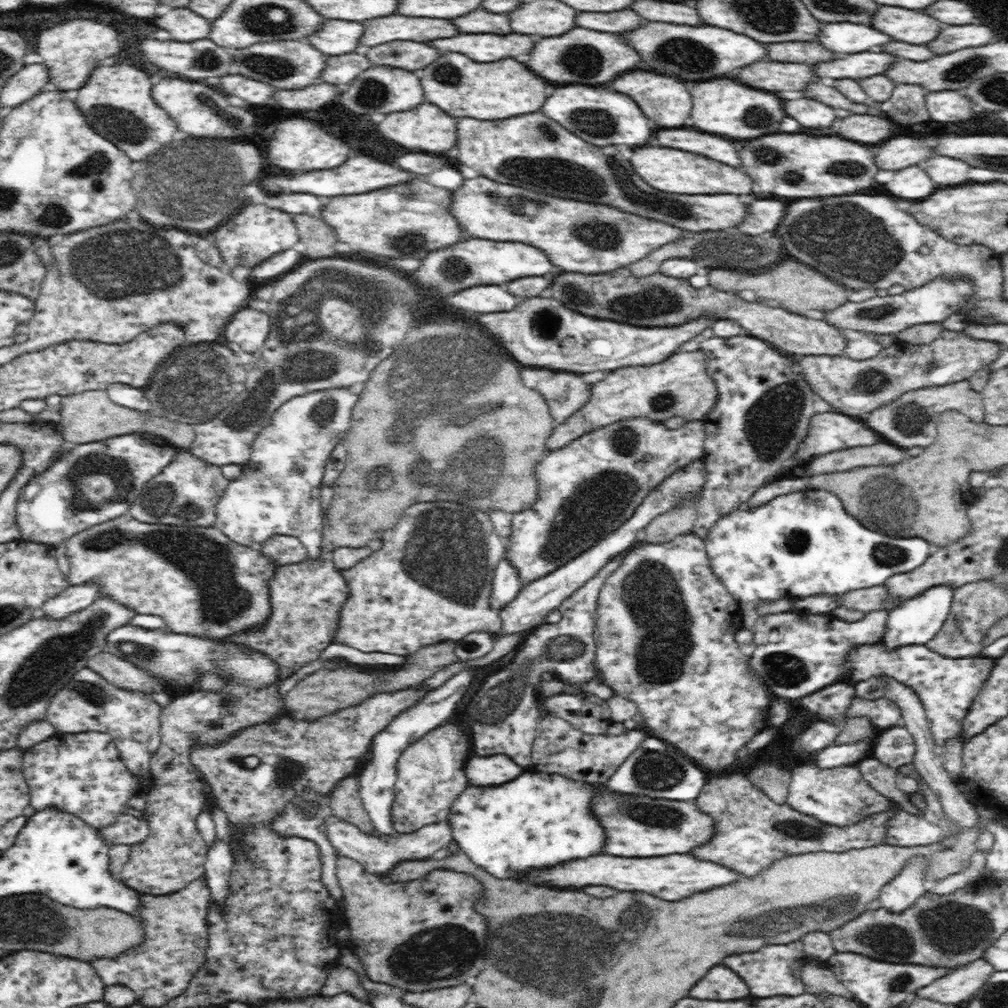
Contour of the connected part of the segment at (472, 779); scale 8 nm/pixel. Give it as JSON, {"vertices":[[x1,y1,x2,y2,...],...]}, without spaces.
{"vertices":[[505,755,488,756,486,759,480,759,480,756,470,757,465,765,465,776,469,780,469,784,476,787,498,786,504,782,510,782,514,777,520,776,524,769]]}

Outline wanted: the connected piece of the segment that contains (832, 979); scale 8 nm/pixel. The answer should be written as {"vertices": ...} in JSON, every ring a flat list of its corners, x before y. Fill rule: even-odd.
{"vertices":[[808,962,801,969,801,977,808,993,835,994,853,999,853,994,822,964]]}

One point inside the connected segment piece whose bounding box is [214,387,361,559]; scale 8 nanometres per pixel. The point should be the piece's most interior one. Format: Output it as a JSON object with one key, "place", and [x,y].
{"place":[278,493]}

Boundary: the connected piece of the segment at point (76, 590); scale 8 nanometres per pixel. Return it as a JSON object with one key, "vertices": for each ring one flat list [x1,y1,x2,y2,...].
{"vertices":[[88,580,85,584,69,585,59,595,47,600,39,613,44,617,61,620,90,606,101,595,99,583]]}

